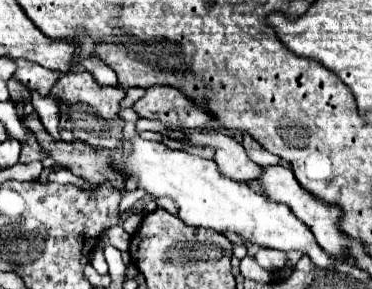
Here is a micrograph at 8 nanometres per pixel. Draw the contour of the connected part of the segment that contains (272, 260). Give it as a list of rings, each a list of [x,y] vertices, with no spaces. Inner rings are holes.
[[[259,249],[259,253],[255,255],[255,259],[267,271],[279,271],[279,269],[283,269],[287,265],[287,257],[281,251],[265,251],[265,249]]]

